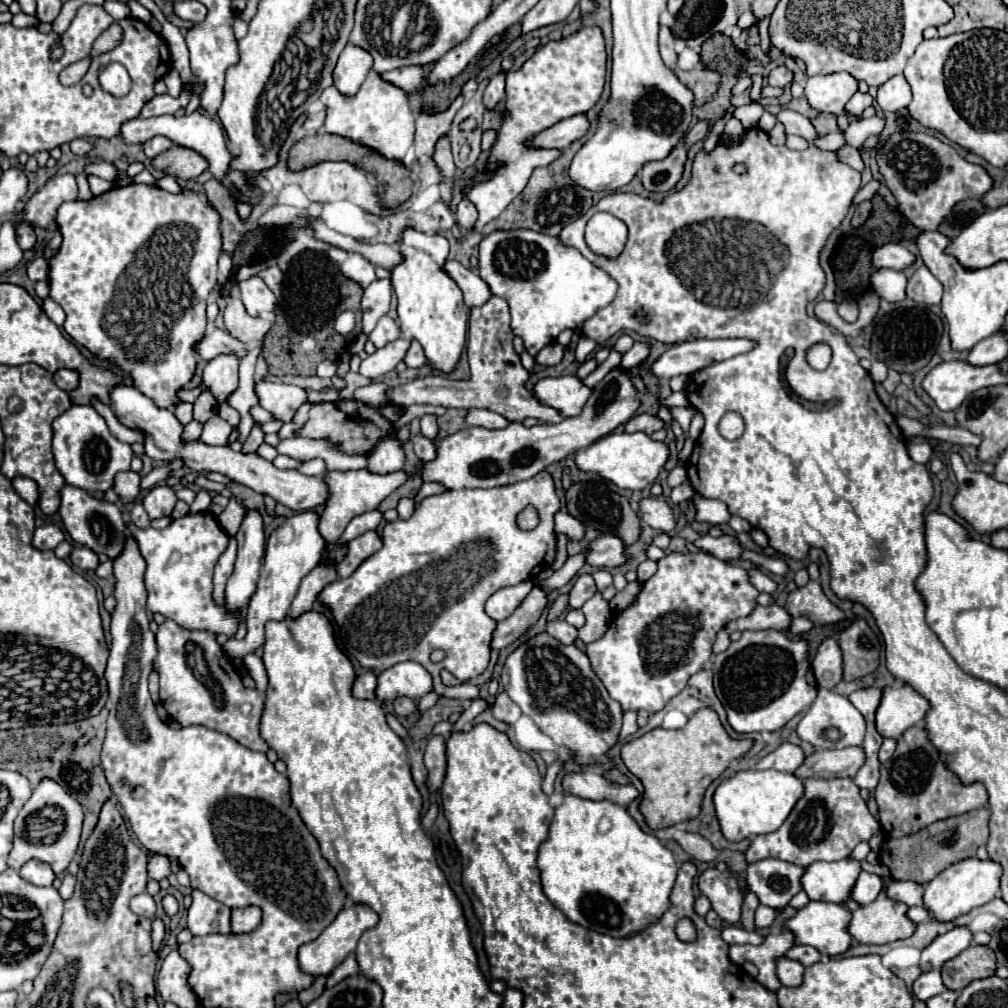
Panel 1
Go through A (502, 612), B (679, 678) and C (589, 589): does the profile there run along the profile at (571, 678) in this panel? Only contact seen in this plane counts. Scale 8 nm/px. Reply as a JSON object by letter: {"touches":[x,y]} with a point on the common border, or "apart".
{"A":"apart","B":{"touches":[603,682]},"C":"apart"}

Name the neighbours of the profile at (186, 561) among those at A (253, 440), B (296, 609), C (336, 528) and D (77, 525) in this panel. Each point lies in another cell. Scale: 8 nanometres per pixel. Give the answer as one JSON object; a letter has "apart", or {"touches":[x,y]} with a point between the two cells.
{"A":"apart","B":"apart","C":"apart","D":{"touches":[126,527]}}

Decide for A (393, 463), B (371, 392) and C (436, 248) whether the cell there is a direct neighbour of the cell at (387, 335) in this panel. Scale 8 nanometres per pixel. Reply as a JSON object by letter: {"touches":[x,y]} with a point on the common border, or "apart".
{"A":"apart","B":"apart","C":{"touches":[399,328]}}

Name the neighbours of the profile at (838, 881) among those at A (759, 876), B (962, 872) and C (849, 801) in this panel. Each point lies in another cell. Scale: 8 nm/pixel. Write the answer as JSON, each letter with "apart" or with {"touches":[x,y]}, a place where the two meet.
{"A":{"touches":[800,878]},"B":"apart","C":{"touches":[826,860]}}

